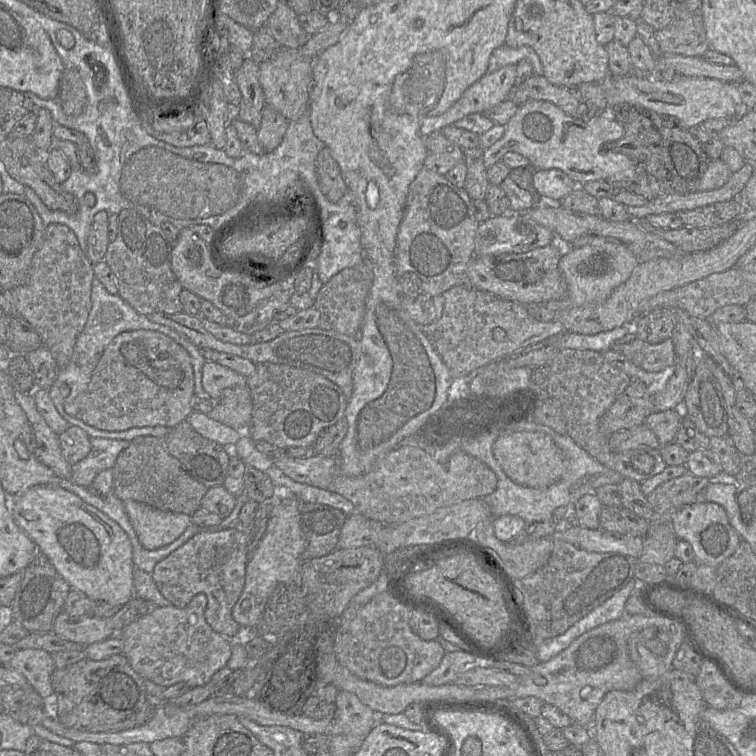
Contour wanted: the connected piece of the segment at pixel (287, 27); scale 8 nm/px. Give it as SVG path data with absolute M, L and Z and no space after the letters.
M278 2L275 11L268 18L265 28L281 47L289 49L300 48L309 38L299 23L298 15L282 2Z

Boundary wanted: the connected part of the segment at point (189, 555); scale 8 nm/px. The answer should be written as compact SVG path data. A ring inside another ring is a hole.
M234 524L222 530L201 530L186 543L177 548L166 558L159 561L152 572L152 577L161 594L171 604L178 608L186 607L197 594L204 594L207 598L205 619L210 627L228 639L237 639L240 625L232 617L232 609L240 597L246 575L249 554L247 550L247 535L242 526Z

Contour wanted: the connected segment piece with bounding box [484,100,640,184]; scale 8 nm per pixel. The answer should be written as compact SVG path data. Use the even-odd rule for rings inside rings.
M530 100L518 106L516 113L505 125L501 139L484 150L484 165L491 167L507 152L527 157L534 170L561 169L576 183L595 180L634 180L640 168L628 156L608 151L608 141L624 135L623 126L614 120L610 109L598 116L576 118L547 100Z

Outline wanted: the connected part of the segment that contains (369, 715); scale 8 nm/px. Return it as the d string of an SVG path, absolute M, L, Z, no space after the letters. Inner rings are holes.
M345 690L338 691L334 704L334 734L345 736L353 753L375 726L374 711Z

